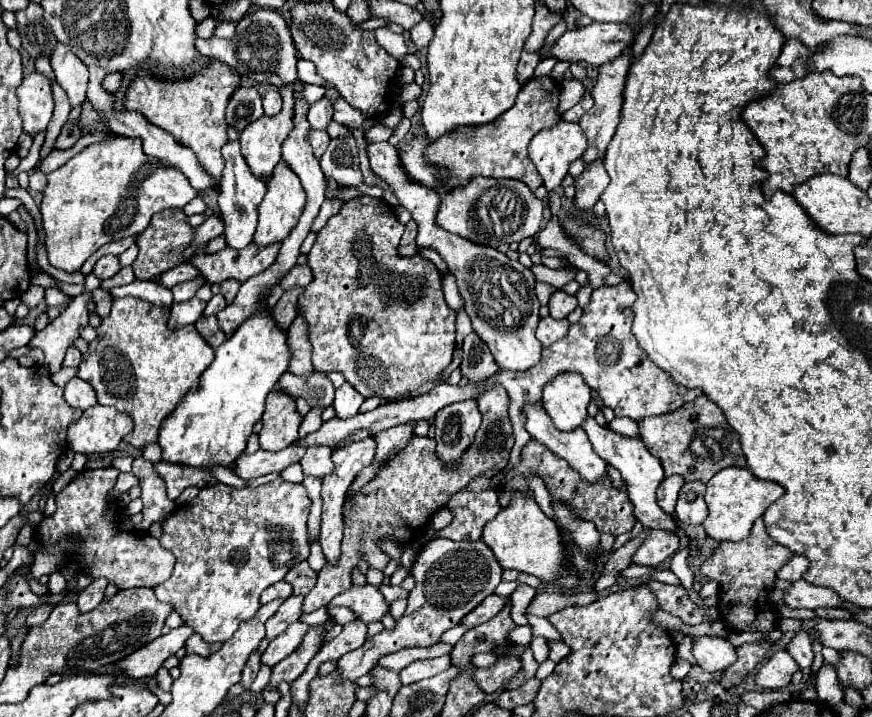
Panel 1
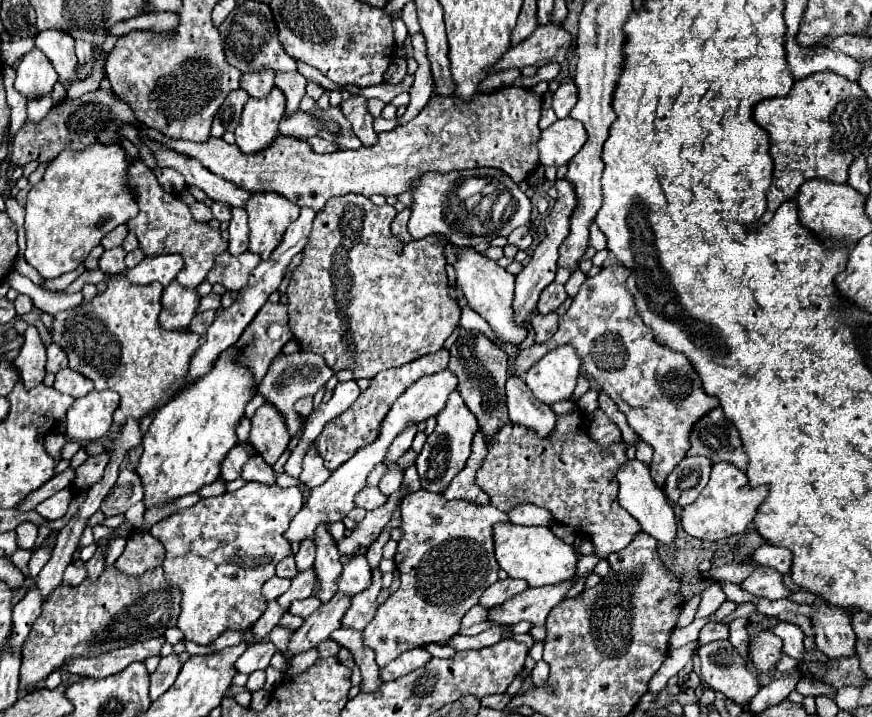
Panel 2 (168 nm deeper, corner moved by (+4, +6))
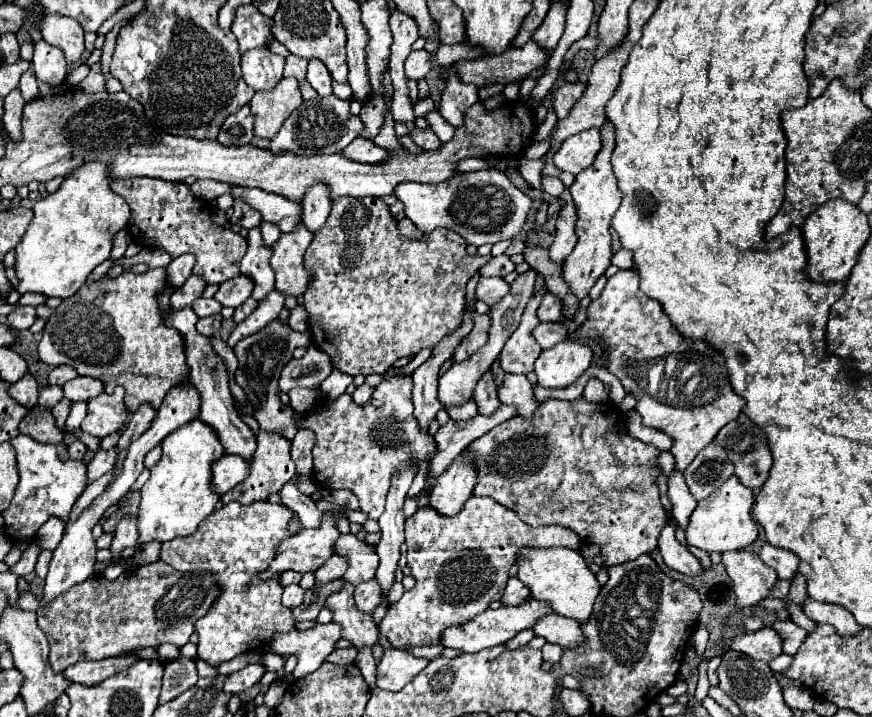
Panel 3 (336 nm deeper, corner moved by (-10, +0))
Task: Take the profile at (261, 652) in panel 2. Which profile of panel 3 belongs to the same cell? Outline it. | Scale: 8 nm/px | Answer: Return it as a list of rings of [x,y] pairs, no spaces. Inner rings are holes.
[[[248,664],[246,668],[230,674],[224,682],[224,690],[230,694],[240,694],[248,688],[252,688],[256,682],[260,682],[260,678],[264,676],[266,666],[264,664]]]

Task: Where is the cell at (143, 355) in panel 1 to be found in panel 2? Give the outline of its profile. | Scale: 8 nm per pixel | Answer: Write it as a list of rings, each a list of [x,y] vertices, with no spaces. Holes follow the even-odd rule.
[[[116,276],[112,282],[108,282],[108,288],[100,294],[96,294],[90,302],[82,302],[80,306],[72,310],[64,310],[54,314],[54,322],[50,328],[52,342],[60,344],[60,348],[68,354],[70,368],[84,374],[94,382],[96,390],[116,390],[120,394],[118,410],[114,412],[114,424],[122,426],[128,416],[140,420],[148,412],[158,410],[164,400],[168,398],[168,386],[178,384],[186,372],[192,354],[196,348],[204,342],[202,336],[196,336],[194,332],[170,332],[164,330],[158,322],[160,314],[160,296],[164,286],[162,284],[132,284],[130,280],[124,280],[124,276]]]

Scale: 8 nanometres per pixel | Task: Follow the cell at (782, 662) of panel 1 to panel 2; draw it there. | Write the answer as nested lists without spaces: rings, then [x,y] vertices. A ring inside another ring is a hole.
[[[762,630],[748,640],[748,658],[760,672],[770,672],[782,656],[782,640],[770,630]]]

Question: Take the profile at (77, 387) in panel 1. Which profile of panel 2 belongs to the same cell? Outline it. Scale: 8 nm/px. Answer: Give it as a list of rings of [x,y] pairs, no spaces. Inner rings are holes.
[[[64,368],[62,372],[56,374],[54,388],[62,394],[70,394],[74,398],[80,398],[80,396],[86,396],[94,386],[92,386],[92,380],[88,380],[86,376],[80,376],[78,372]]]

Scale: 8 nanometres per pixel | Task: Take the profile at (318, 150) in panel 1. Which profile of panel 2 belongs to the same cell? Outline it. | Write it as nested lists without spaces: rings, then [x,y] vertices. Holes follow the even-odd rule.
[[[314,136],[312,140],[308,140],[308,144],[310,144],[312,150],[318,152],[318,154],[330,154],[330,152],[336,152],[336,150],[338,150],[336,144],[332,144],[332,142],[328,142],[328,140],[322,140],[322,138],[318,138],[318,136]]]

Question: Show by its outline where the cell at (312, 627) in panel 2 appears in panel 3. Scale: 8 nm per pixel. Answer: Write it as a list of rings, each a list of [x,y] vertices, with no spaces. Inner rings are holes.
[[[374,580],[358,584],[354,590],[354,604],[360,612],[372,614],[374,608],[380,604],[380,600],[382,600],[382,594],[378,594],[378,584]]]

